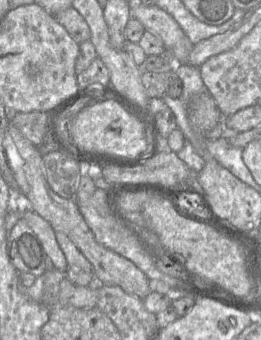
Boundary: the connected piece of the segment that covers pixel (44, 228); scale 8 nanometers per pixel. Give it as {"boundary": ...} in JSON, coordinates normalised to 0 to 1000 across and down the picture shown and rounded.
{"boundary":[[[100,618],[80,626],[80,644],[92,644],[142,691],[176,750],[199,765],[207,788],[253,803],[264,791],[261,774],[215,706],[211,679],[192,656],[130,618]]]}

